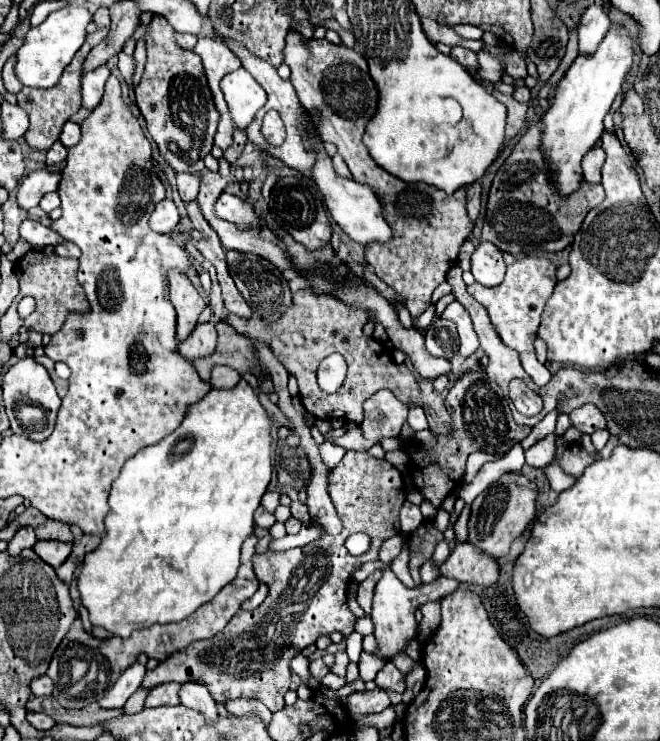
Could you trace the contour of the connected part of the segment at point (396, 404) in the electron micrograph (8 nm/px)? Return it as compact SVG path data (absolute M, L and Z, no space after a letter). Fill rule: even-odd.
M382 390L372 394L364 402L364 422L360 424L360 428L366 438L374 440L394 438L400 434L406 416L408 416L408 406L400 402L392 392Z

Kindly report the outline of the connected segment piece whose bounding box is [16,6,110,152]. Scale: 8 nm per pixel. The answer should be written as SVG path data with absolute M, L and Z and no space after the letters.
M102 6L96 10L94 14L94 24L96 24L96 32L94 34L88 34L88 40L84 40L80 52L76 52L76 56L72 58L72 64L64 70L62 78L60 78L60 84L56 84L54 88L48 88L48 90L38 90L38 88L22 88L16 98L18 98L18 106L22 110L26 110L26 114L30 116L30 128L28 132L24 134L24 140L30 148L36 148L40 152L48 152L46 148L52 146L58 138L60 138L60 132L64 128L64 124L82 108L82 96L80 96L80 82L82 82L82 64L88 56L88 52L106 38L108 34L108 28L110 28L110 14L108 14L108 8Z

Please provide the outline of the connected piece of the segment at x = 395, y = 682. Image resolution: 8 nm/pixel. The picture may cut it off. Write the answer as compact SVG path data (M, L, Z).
M386 662L384 668L378 672L376 684L380 688L384 688L384 690L394 690L394 692L400 692L400 694L406 690L404 676L402 676L402 672L392 662Z

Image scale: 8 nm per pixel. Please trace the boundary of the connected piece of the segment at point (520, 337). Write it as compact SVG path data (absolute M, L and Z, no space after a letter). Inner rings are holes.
M534 256L518 258L512 266L508 266L506 278L500 286L486 288L478 282L470 286L470 294L488 310L488 316L496 332L500 334L502 342L520 354L524 370L538 386L548 384L552 376L548 368L536 360L534 340L536 340L536 328L540 326L540 314L544 310L546 300L552 296L554 286L556 286L556 266L546 258L534 258Z

